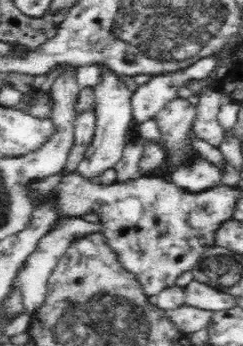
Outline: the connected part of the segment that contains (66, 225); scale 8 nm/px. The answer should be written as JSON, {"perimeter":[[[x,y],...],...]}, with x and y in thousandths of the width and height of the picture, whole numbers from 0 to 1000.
{"perimeter":[[[292,627],[288,633],[263,636],[222,662],[210,662],[156,699],[156,717],[103,749],[95,769],[74,780],[74,795],[66,798],[66,815],[74,815],[74,827],[82,827],[82,835],[95,841],[95,867],[111,905],[136,913],[148,905],[148,896],[177,884],[193,855],[202,795],[226,769],[235,769],[243,749],[276,728],[288,705],[309,691],[342,688],[387,671],[391,645],[358,642],[333,627]]]}

